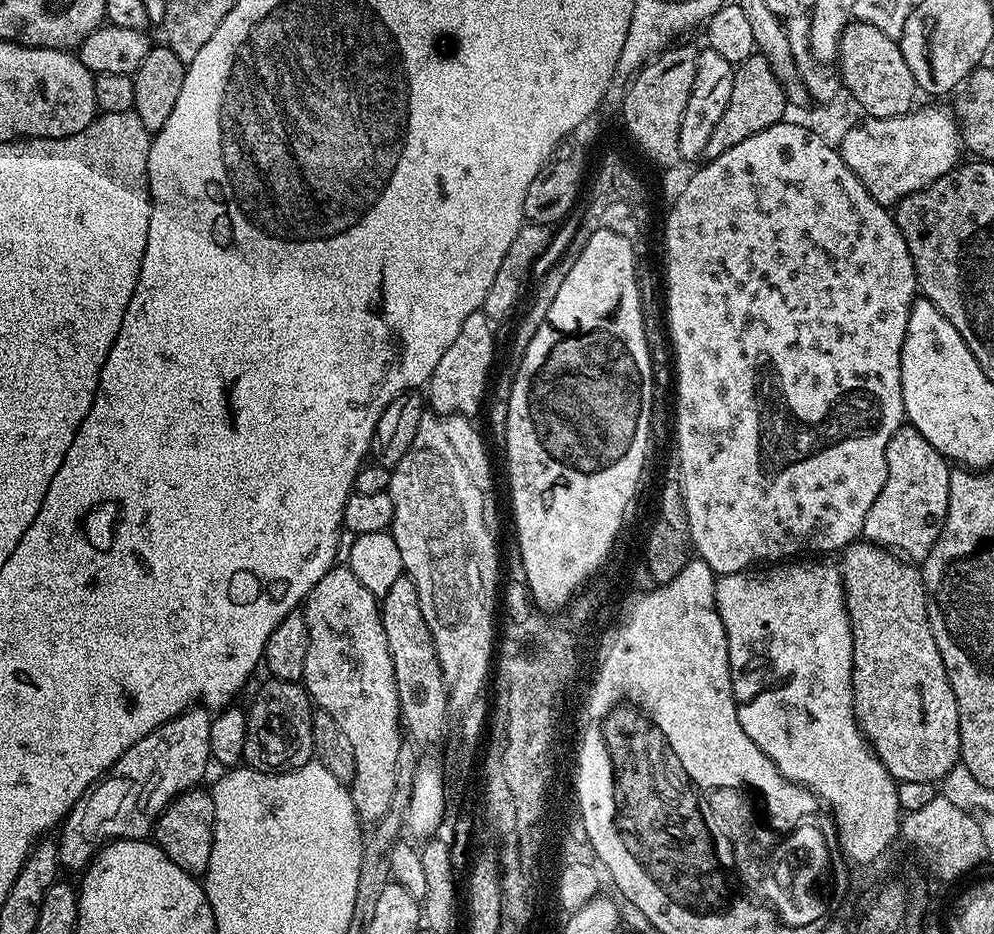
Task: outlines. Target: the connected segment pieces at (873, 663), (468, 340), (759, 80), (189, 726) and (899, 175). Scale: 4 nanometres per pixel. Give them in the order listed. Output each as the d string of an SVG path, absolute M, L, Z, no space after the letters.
M853 542L843 549L840 558L838 567L852 627L852 689L860 731L893 780L943 781L944 775L960 763L960 723L958 702L928 621L929 603L928 593L924 591L924 577L917 569L916 572L912 569L915 567L911 563L876 544Z
M483 311L470 314L470 318L462 322L458 338L454 338L450 350L442 354L442 359L438 361L438 366L434 366L434 374L426 385L426 404L435 415L475 417L475 412L484 400L488 375L492 372L492 359L496 356L496 340L492 337L492 328L493 321Z
M753 54L749 60L743 60L735 69L730 102L727 103L718 126L715 126L714 132L710 135L702 155L703 159L709 161L718 158L718 154L730 150L730 146L738 146L738 142L750 138L750 134L758 134L758 130L766 130L766 126L781 123L785 119L788 107L789 102L784 96L784 87L774 76L769 62L759 54Z
M203 706L190 708L180 716L167 722L160 728L155 728L146 738L134 742L126 754L116 759L116 765L108 769L106 775L97 780L87 792L78 798L78 802L62 821L59 829L58 843L60 845L60 867L77 868L83 870L95 858L96 853L105 844L111 844L113 840L142 840L153 835L156 819L160 817L164 807L176 796L190 788L195 788L201 783L208 764L212 760L211 730L213 717L209 709Z
M932 102L929 108L916 106L911 112L894 118L868 116L852 130L847 131L838 147L840 157L842 162L846 162L846 166L850 166L850 170L856 175L858 182L862 182L862 186L866 186L866 190L870 194L870 198L874 198L874 202L885 206L895 206L910 194L921 192L923 188L930 186L930 182L942 178L942 174L946 174L951 168L955 168L957 164L961 163L960 125L951 107L939 108L936 104L939 103Z

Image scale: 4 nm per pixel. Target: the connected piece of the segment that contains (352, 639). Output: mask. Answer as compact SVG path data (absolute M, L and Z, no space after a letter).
M334 566L310 590L302 605L308 645L306 646L306 670L302 687L308 699L319 711L324 712L346 734L350 750L354 754L354 778L350 785L356 815L361 821L379 822L388 812L394 798L394 770L398 766L398 750L402 743L400 703L394 682L394 662L390 658L390 646L386 642L386 630L382 626L378 597L370 594L347 566Z

